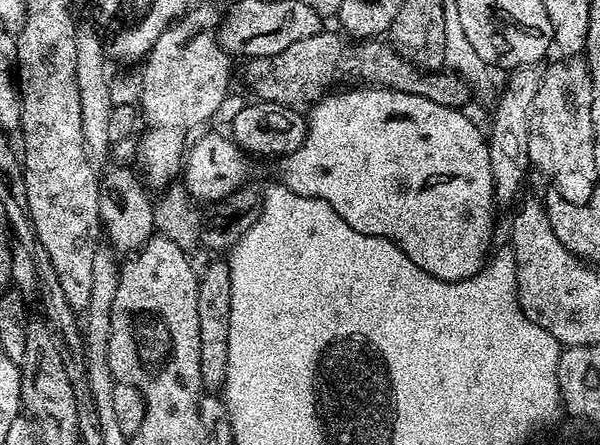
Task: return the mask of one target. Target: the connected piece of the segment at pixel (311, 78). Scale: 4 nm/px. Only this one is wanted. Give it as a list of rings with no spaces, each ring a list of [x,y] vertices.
[[[322,29],[315,36],[289,45],[273,56],[252,58],[243,71],[243,79],[256,100],[280,105],[314,104],[322,100],[336,85],[368,85],[391,88],[395,92],[425,97],[434,104],[462,108],[469,97],[468,84],[450,71],[422,69],[396,53],[395,48],[381,39],[349,40]]]

